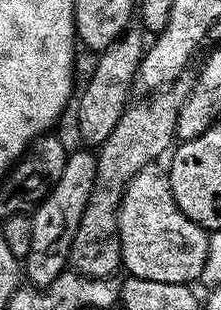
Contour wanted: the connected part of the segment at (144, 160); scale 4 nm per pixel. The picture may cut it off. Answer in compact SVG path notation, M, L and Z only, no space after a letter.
M184 73L174 83L156 90L148 103L128 106L123 112L121 121L117 121L117 129L109 133L105 142L98 144L95 155L95 184L91 190L89 201L85 205L85 213L81 217L81 225L77 225L77 233L73 233L70 266L80 275L93 279L110 279L121 267L119 254L119 206L123 200L129 181L141 169L152 166L159 158L166 156L176 142L175 126L179 110L191 95L193 79Z

